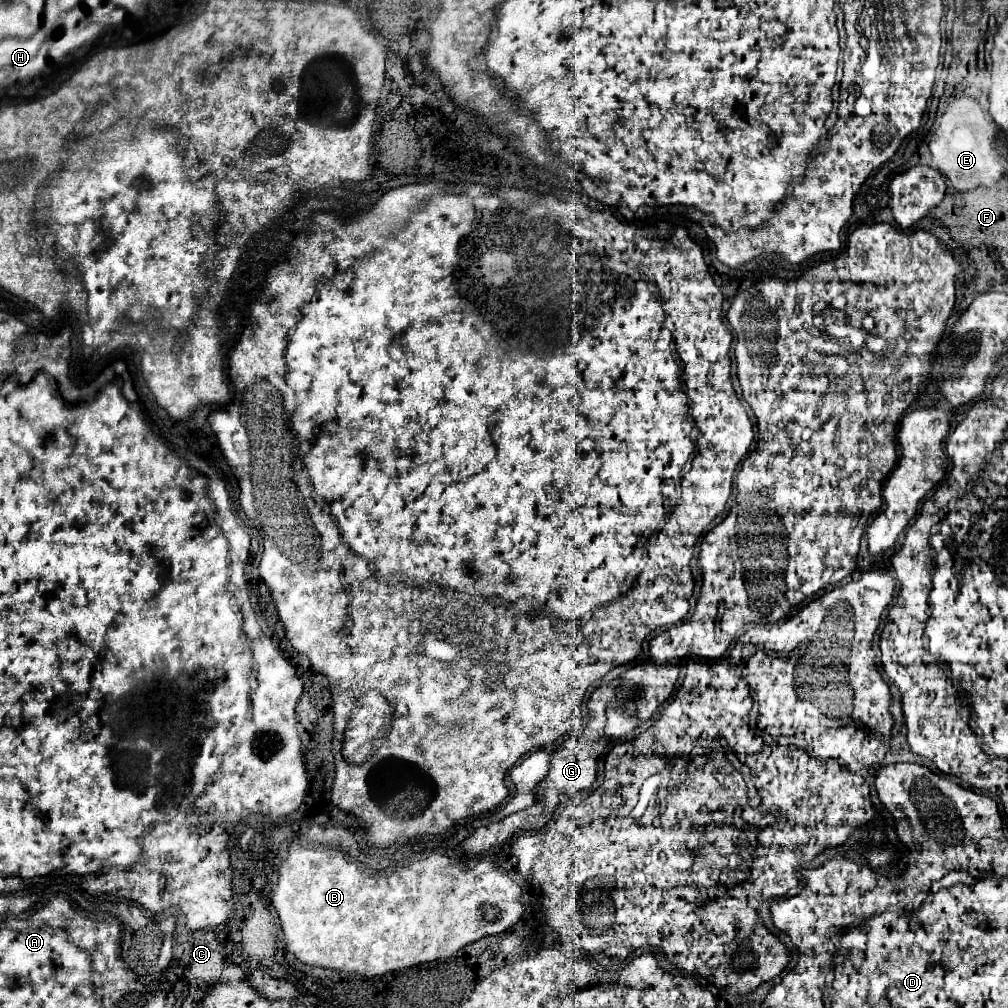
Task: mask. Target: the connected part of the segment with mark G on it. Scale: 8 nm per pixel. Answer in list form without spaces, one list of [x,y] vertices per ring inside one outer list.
[[[620,679],[612,681],[612,685],[602,685],[600,689],[596,689],[590,697],[588,709],[590,709],[590,719],[588,725],[584,725],[586,731],[586,739],[568,739],[558,751],[554,751],[550,755],[550,769],[548,775],[538,783],[538,787],[546,787],[546,789],[556,789],[560,795],[564,797],[572,797],[576,793],[588,791],[594,781],[596,781],[596,759],[600,759],[600,755],[606,751],[606,747],[610,745],[610,739],[604,735],[604,725],[606,725],[606,707],[608,705],[616,705],[616,695],[614,689],[616,685],[620,685]]]

